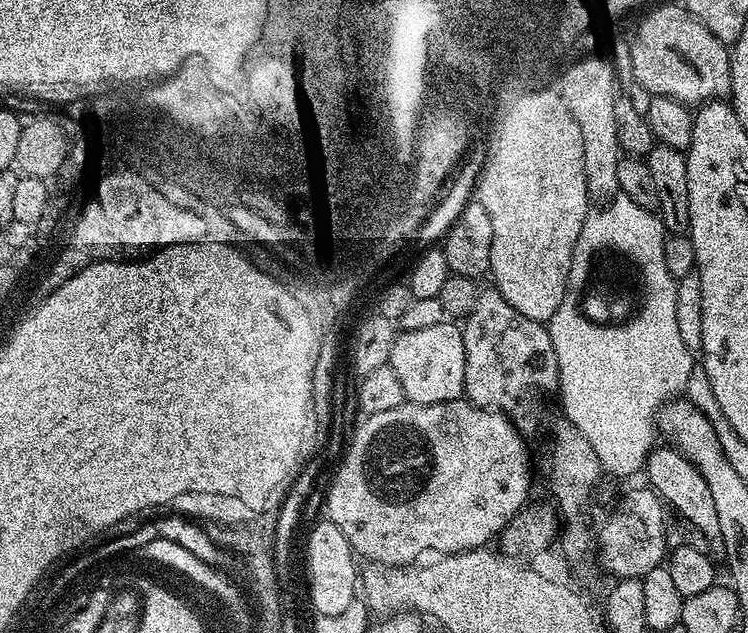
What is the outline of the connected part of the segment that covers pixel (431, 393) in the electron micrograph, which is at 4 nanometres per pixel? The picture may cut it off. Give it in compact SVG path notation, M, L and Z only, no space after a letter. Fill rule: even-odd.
M445 322L422 330L401 331L396 337L388 363L402 381L405 401L413 404L445 404L464 396L464 333L455 323Z

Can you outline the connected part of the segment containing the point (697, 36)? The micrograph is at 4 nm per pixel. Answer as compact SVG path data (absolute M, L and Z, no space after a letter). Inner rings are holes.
M664 4L656 8L636 28L636 37L631 37L631 79L641 84L652 96L669 96L689 106L699 106L710 100L727 97L732 90L732 62L729 49L698 18L688 13L687 8L676 4Z

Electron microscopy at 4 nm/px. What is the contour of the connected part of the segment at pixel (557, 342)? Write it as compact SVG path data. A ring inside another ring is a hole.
M617 194L607 201L600 209L589 211L584 219L582 230L578 234L578 242L574 246L574 254L570 262L570 274L566 294L562 298L562 306L547 321L546 327L550 338L554 342L554 354L558 358L558 372L560 374L560 386L558 397L564 407L563 417L574 426L578 426L582 438L590 442L594 454L598 454L598 462L605 473L608 472L618 479L624 480L635 472L643 473L648 463L648 453L654 447L652 439L658 436L658 417L660 409L669 400L677 399L687 389L692 376L693 353L688 351L686 342L682 342L682 334L678 330L678 313L676 311L676 279L670 274L666 266L666 246L664 245L666 233L664 223L659 215L651 208L643 208L638 202L631 200L629 196Z

